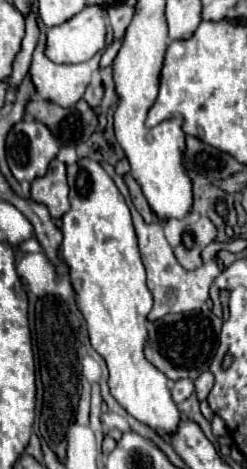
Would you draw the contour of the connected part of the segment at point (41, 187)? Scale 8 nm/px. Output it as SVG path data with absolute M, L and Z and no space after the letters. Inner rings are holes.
M58 159L52 161L48 173L32 183L32 199L48 207L54 219L64 217L70 209L68 203L68 181L66 181L66 165Z

